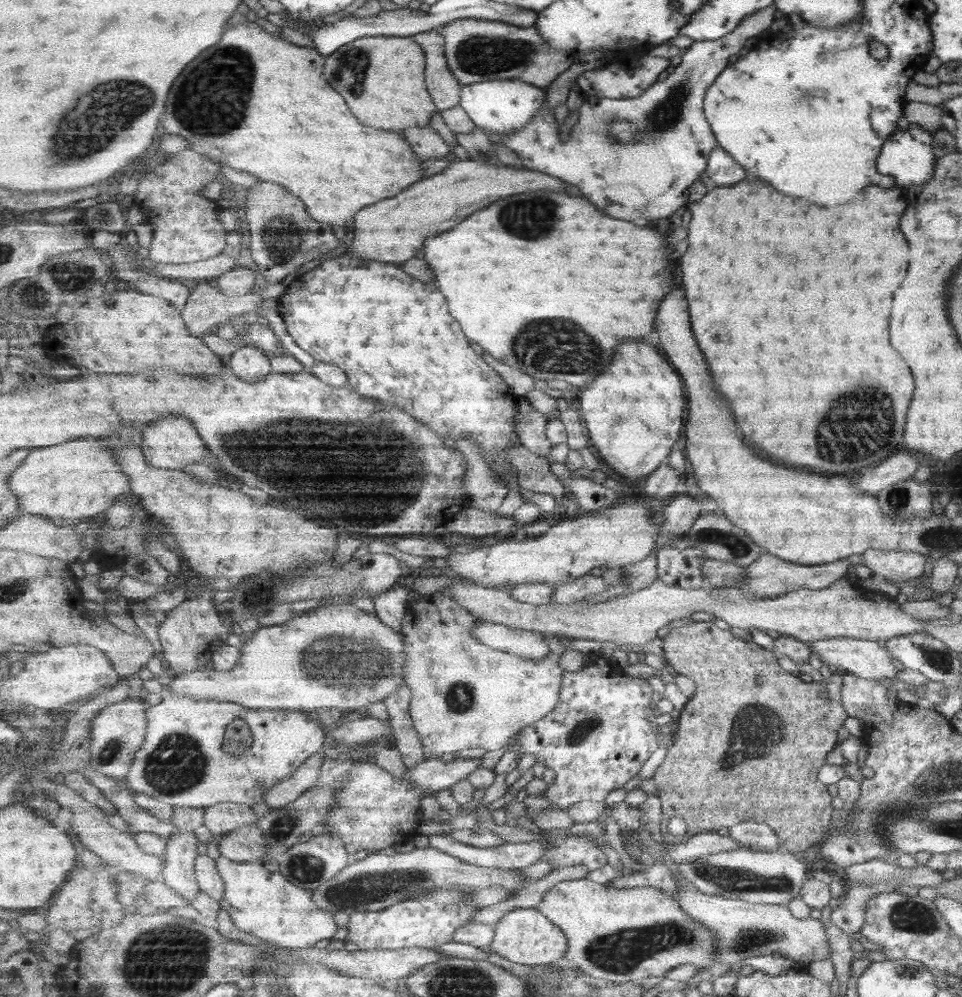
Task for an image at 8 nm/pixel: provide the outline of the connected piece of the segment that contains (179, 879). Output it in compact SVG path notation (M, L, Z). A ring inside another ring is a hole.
M191 828L179 830L168 844L168 870L166 882L176 888L186 900L196 900L202 892L196 874L196 860L198 860L198 838Z

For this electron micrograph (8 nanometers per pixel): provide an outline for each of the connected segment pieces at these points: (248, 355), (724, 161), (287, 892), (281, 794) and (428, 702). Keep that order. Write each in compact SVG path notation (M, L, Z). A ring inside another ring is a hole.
M254 344L238 350L228 358L228 366L234 368L234 372L244 380L244 382L264 382L268 374L274 372L270 354L255 347Z
M718 145L709 160L709 177L717 187L736 185L746 177L745 168Z
M222 854L216 860L221 875L227 884L226 896L224 902L221 903L222 908L226 909L240 930L286 949L315 947L320 940L329 940L336 936L338 924L334 920L334 914L330 914L318 906L313 891L288 880L276 867L269 869L267 865L261 862L236 862Z
M320 752L310 758L305 765L298 768L294 776L286 778L282 783L270 787L266 792L266 803L270 808L286 808L296 802L308 790L317 786L325 765L325 754Z
M450 594L426 596L422 602L408 608L403 634L410 654L406 661L406 671L409 678L407 684L413 693L411 716L428 759L441 759L446 754L454 755L455 752L476 748L500 750L528 726L549 717L561 703L566 670L562 668L560 661L568 646L560 636L546 638L551 647L548 657L539 661L532 658L526 660L478 642L478 638L470 632L476 620L483 619L450 598Z

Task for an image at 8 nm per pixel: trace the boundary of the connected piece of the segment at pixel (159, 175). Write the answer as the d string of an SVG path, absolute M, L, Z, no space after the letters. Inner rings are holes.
M192 148L167 157L141 178L134 194L136 204L148 211L147 221L154 228L149 256L159 263L187 264L230 251L230 232L220 220L224 208L204 194L210 182L222 179L222 165Z

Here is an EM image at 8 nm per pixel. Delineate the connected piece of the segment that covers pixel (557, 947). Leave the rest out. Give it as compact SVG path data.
M537 907L519 908L506 913L496 924L496 938L490 949L508 960L530 966L551 965L565 961L569 935Z

